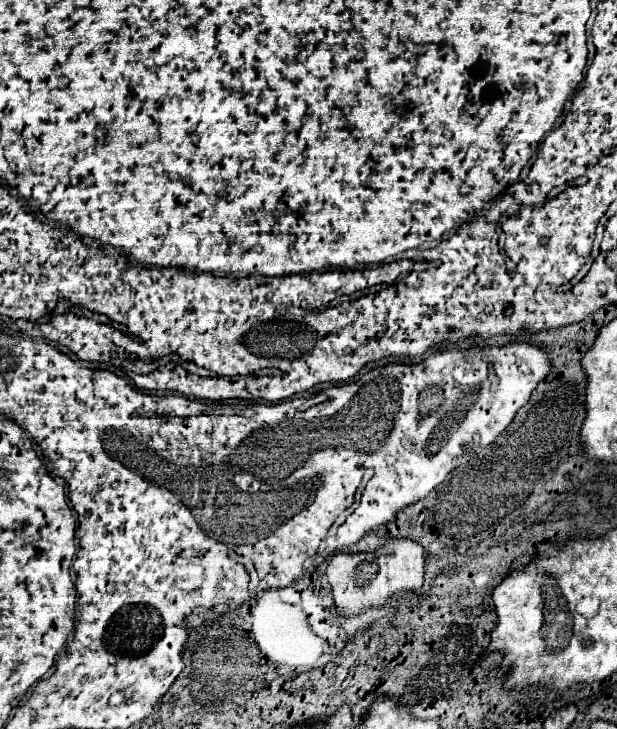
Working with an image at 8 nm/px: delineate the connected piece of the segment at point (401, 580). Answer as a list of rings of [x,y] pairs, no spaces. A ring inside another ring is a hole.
[[[388,541],[374,553],[338,553],[330,559],[326,575],[332,585],[336,613],[356,617],[382,607],[396,593],[418,593],[424,583],[424,549],[414,541]]]

